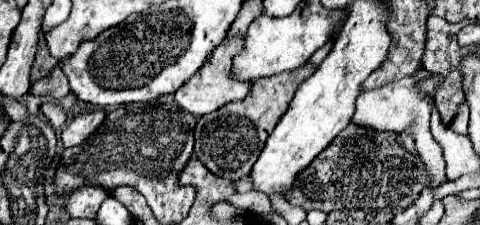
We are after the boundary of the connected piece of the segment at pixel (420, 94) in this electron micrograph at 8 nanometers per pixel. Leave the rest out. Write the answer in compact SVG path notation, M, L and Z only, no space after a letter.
M419 69L417 73L403 77L399 81L393 81L389 85L383 85L379 89L373 91L363 91L357 99L357 111L351 119L351 123L355 125L365 125L371 127L375 131L395 131L395 133L411 133L413 141L415 141L415 149L419 153L419 157L423 157L427 171L431 173L431 187L439 185L445 181L445 161L443 161L443 153L441 147L433 141L431 133L429 133L429 115L431 115L431 101L439 89L439 85L443 83L443 77L429 73L427 69Z

